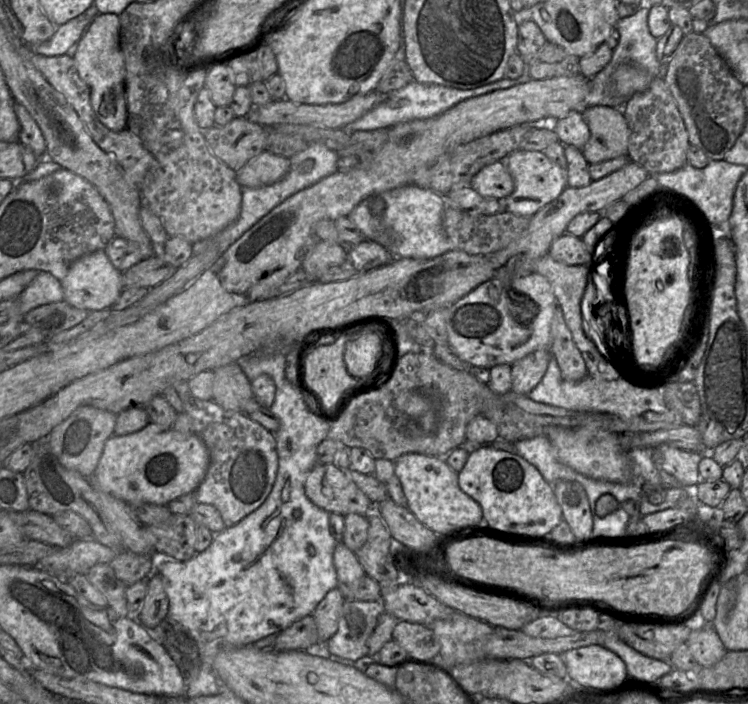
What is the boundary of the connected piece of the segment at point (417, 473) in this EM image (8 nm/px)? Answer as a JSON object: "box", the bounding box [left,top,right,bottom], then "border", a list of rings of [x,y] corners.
{"box":[394,453,486,536],"border":[[[407,453],[395,460],[394,465],[407,498],[407,508],[436,534],[454,536],[486,524],[480,505],[459,487],[459,472],[452,470],[444,458]]]}

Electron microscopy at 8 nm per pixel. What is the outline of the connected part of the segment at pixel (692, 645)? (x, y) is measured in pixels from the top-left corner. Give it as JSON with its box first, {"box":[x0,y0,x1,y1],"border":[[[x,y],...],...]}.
{"box":[686,624,727,667],"border":[[[712,624],[702,629],[692,630],[686,642],[692,656],[702,667],[710,667],[718,663],[727,650]]]}

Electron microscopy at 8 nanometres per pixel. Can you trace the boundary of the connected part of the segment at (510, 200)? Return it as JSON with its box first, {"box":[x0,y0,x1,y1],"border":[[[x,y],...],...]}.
{"box":[503,150,567,217],"border":[[[516,150],[504,160],[513,179],[514,190],[503,200],[503,209],[515,215],[532,217],[555,200],[567,187],[567,170],[550,160],[542,151]]]}

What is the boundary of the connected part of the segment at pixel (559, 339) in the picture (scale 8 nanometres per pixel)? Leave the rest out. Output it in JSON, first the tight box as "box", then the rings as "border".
{"box":[549,302,588,381],"border":[[[558,302],[551,322],[549,351],[567,380],[578,381],[588,375],[585,361],[573,341]]]}

